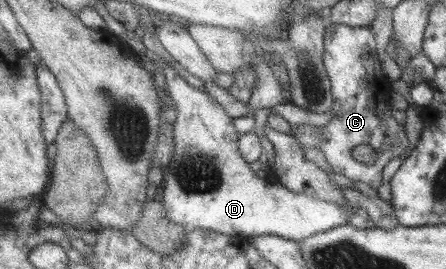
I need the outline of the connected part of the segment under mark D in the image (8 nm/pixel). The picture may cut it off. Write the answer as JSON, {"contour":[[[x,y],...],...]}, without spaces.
{"contour":[[[163,59],[158,61],[163,63],[161,70],[165,76],[168,97],[174,102],[176,111],[173,128],[174,148],[169,166],[162,174],[165,181],[162,204],[167,219],[182,225],[187,232],[193,228],[203,228],[234,237],[276,235],[297,243],[310,235],[349,223],[354,212],[353,208],[344,211],[336,203],[315,199],[304,193],[293,193],[283,185],[267,183],[264,178],[255,176],[239,154],[236,143],[240,134],[233,127],[232,119],[223,108],[206,92],[195,90],[181,79],[180,75],[173,71],[174,63]]]}

